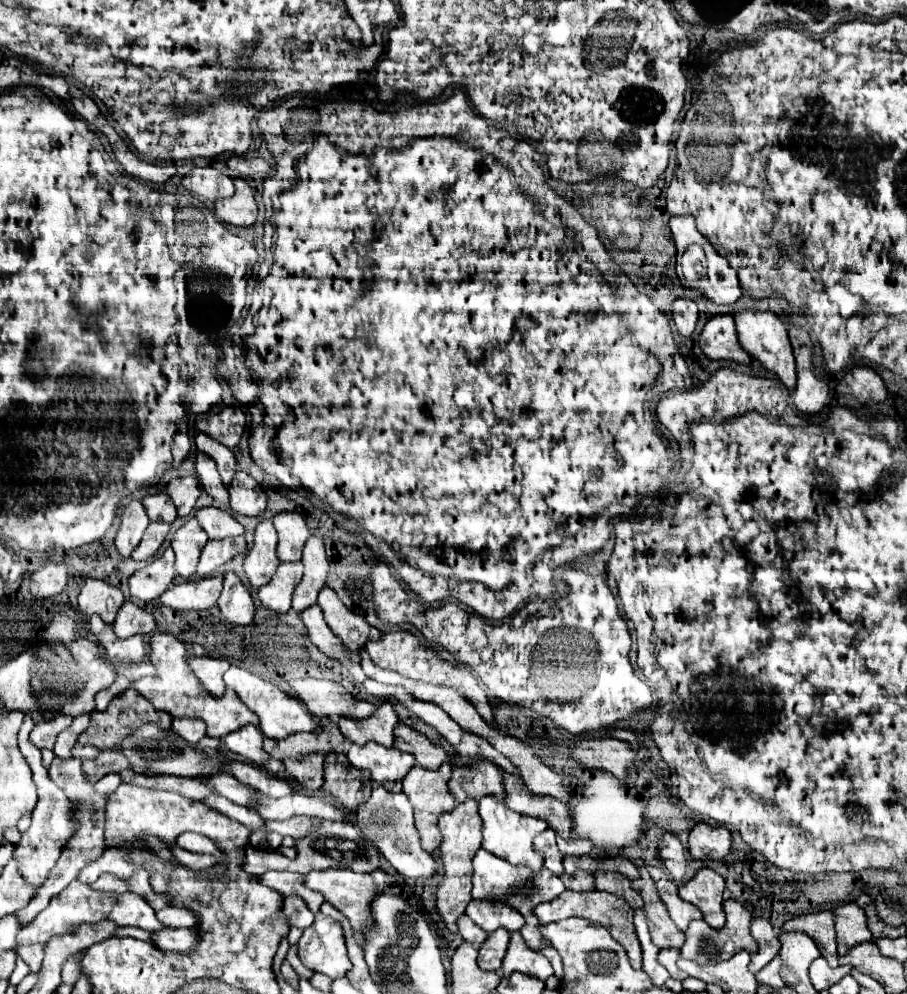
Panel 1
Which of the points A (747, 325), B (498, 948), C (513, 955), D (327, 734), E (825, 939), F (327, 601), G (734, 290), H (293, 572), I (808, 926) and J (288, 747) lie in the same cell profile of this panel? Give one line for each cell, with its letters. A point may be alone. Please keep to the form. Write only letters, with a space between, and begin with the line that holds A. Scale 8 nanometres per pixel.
A
B
C
D J
E I
F
G
H

